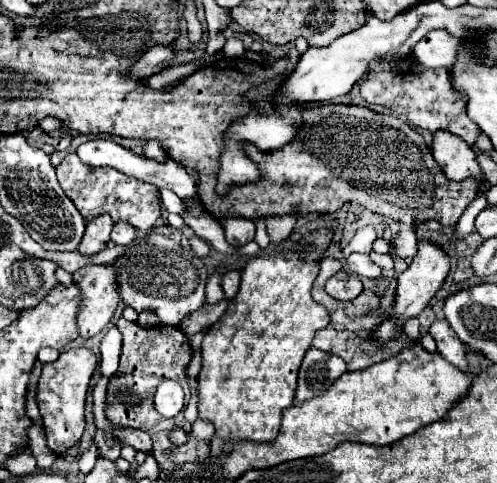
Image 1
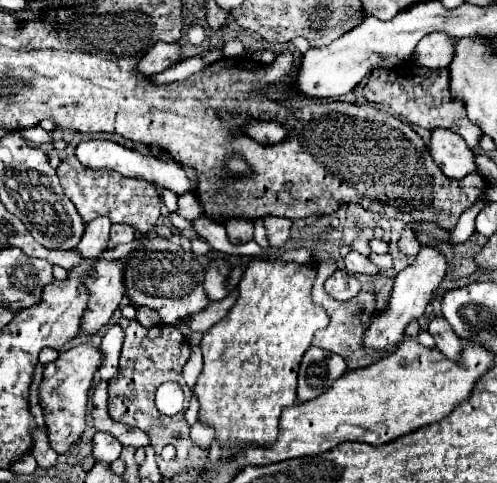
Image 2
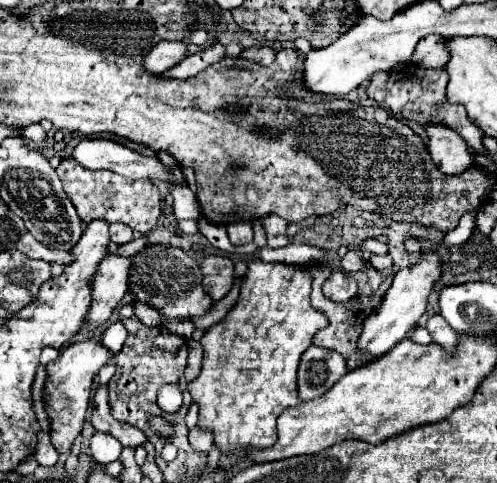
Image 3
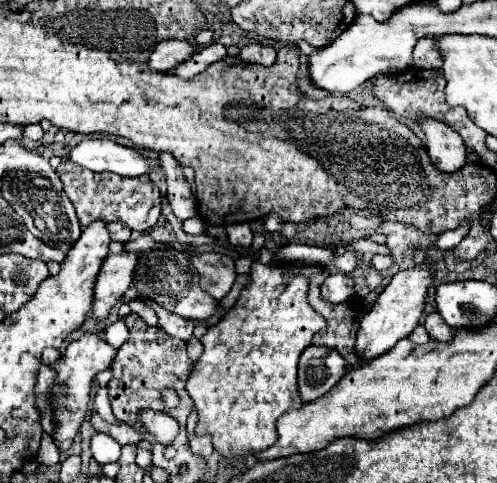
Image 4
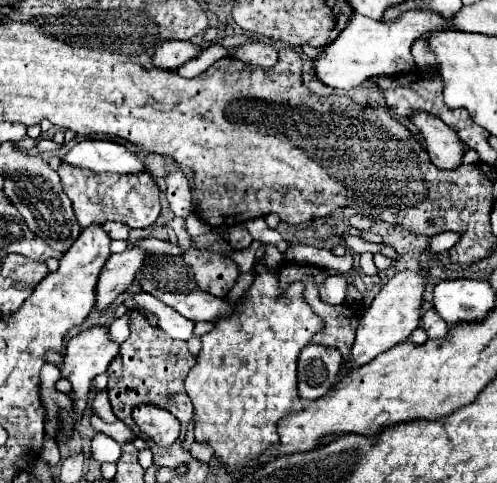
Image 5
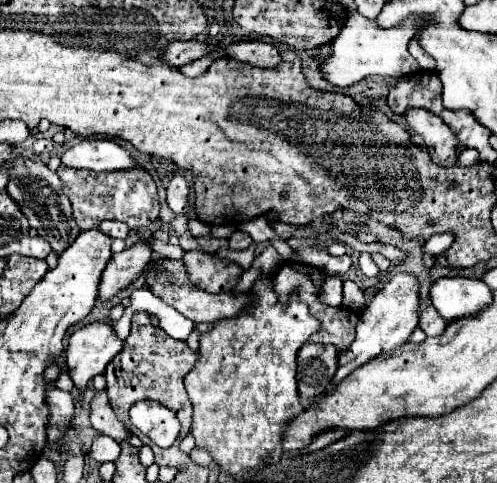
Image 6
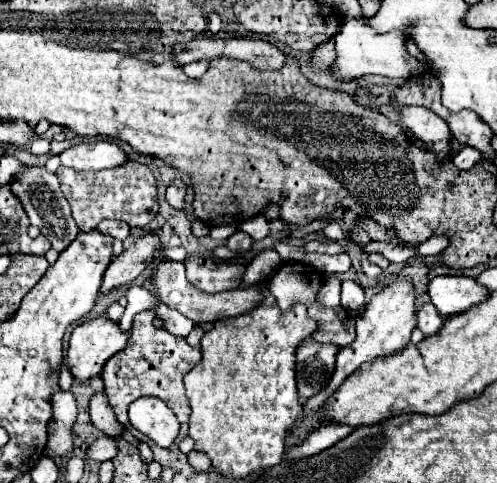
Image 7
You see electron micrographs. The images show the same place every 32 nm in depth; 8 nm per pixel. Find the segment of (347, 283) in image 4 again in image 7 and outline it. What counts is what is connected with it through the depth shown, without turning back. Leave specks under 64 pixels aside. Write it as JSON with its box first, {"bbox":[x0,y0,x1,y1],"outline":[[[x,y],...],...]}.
{"bbox":[318,276,340,308],"outline":[[[330,276],[330,278],[322,284],[322,288],[320,288],[320,292],[318,292],[318,304],[326,306],[326,308],[336,308],[336,306],[340,306],[340,280],[338,280],[338,278]]]}

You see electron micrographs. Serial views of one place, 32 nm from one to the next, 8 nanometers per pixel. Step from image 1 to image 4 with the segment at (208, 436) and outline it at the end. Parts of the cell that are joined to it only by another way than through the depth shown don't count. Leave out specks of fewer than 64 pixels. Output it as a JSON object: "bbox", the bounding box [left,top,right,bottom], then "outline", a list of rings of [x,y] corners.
{"bbox":[190,436,214,460],"outline":[[[192,436],[190,448],[192,448],[192,454],[202,456],[204,460],[208,460],[210,454],[212,454],[212,450],[214,450],[214,448],[212,448],[212,442],[210,442],[206,436]]]}

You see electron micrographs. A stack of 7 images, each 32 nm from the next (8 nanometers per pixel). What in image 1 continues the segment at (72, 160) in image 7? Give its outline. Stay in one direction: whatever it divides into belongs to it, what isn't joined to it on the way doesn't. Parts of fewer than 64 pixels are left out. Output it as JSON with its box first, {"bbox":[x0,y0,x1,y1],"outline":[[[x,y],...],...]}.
{"bbox":[76,140,198,200],"outline":[[[90,140],[90,142],[84,142],[78,146],[76,150],[78,158],[92,166],[92,168],[100,168],[100,166],[110,166],[110,168],[116,168],[118,172],[126,174],[126,176],[132,176],[132,178],[140,178],[144,182],[150,182],[158,188],[170,188],[172,192],[176,192],[180,198],[194,198],[198,200],[198,194],[196,194],[196,184],[194,180],[188,176],[188,172],[184,170],[184,166],[180,166],[178,162],[174,160],[168,160],[168,162],[156,162],[156,160],[150,160],[146,156],[140,156],[140,154],[134,154],[130,150],[126,150],[124,146],[112,142],[112,140]]]}

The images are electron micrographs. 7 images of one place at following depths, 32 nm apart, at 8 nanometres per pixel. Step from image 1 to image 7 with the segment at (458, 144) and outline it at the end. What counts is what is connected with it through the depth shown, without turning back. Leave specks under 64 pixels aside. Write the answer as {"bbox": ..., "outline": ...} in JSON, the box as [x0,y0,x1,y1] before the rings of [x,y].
{"bbox":[398,106,452,160],"outline":[[[404,106],[398,112],[398,118],[408,132],[412,132],[418,140],[422,140],[428,146],[428,150],[440,154],[440,160],[448,154],[452,134],[448,124],[440,116],[436,116],[428,108]]]}

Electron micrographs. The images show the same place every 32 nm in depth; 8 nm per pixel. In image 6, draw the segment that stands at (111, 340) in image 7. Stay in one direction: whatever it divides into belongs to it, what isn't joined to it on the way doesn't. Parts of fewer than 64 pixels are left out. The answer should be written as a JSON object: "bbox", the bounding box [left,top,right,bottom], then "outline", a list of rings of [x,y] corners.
{"bbox":[66,322,124,388],"outline":[[[92,322],[86,324],[82,328],[78,328],[68,342],[68,356],[66,356],[66,364],[68,364],[68,374],[74,380],[74,384],[78,388],[86,388],[86,384],[96,376],[102,374],[108,360],[112,360],[112,356],[116,356],[120,350],[124,348],[124,340],[116,336],[114,328],[110,322]]]}

